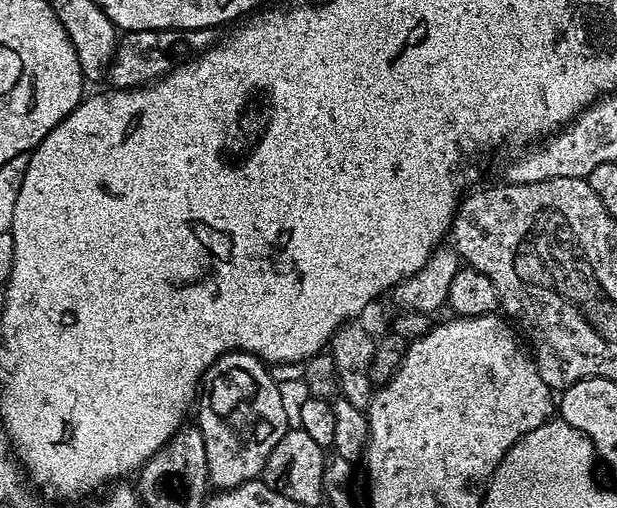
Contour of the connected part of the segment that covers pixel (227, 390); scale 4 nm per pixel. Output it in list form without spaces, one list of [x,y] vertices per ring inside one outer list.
[[[235,351],[217,357],[202,376],[196,398],[196,424],[204,435],[208,475],[215,490],[235,489],[246,481],[261,478],[272,447],[291,428],[292,417],[286,414],[286,401],[266,369],[269,369],[267,362],[261,357]]]

